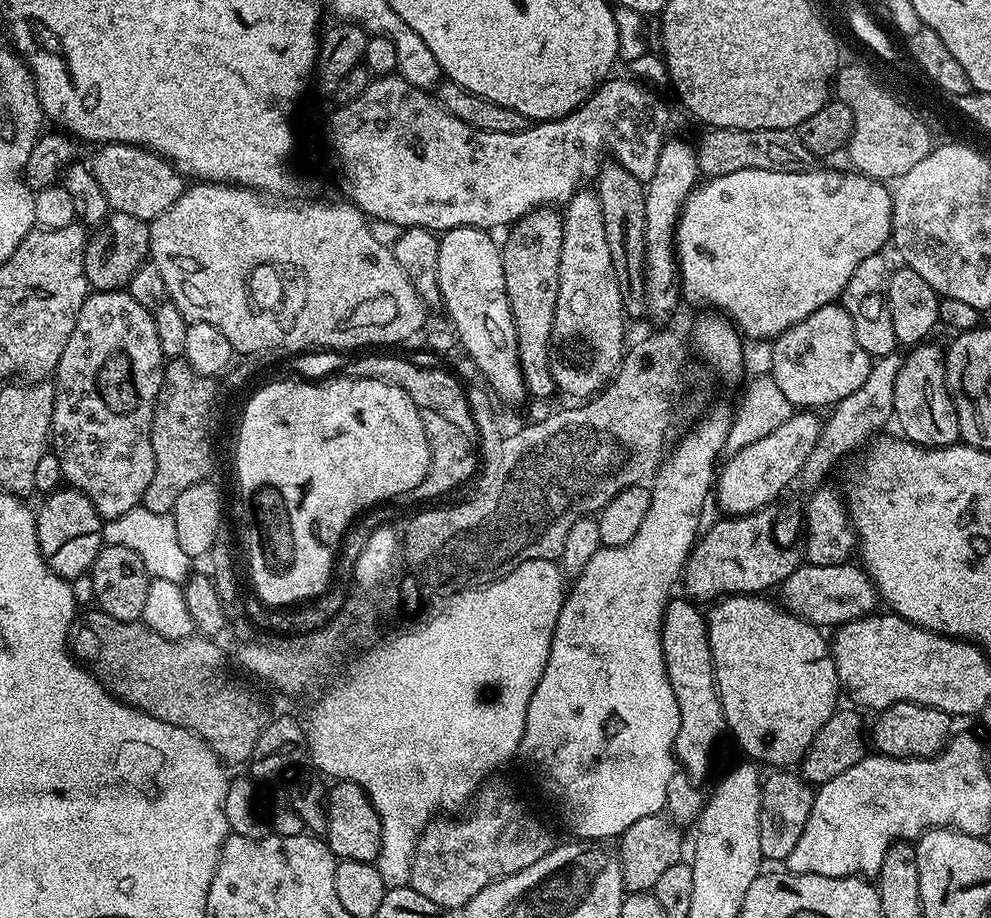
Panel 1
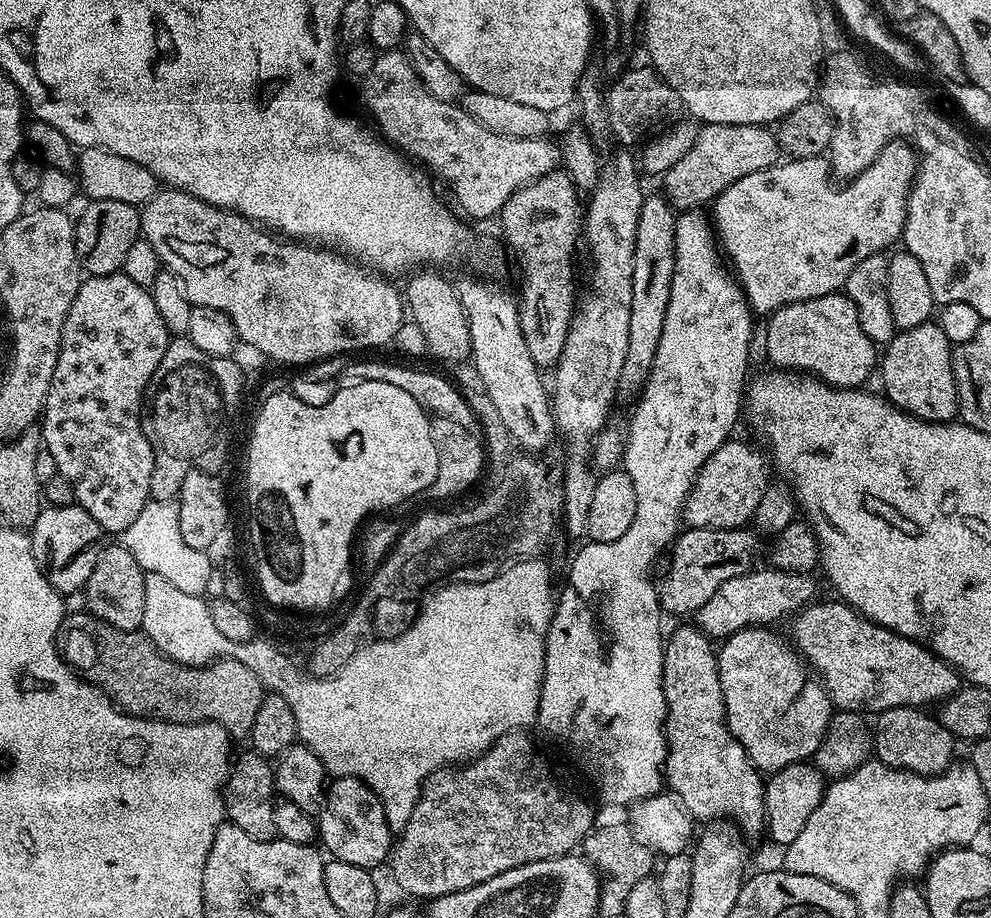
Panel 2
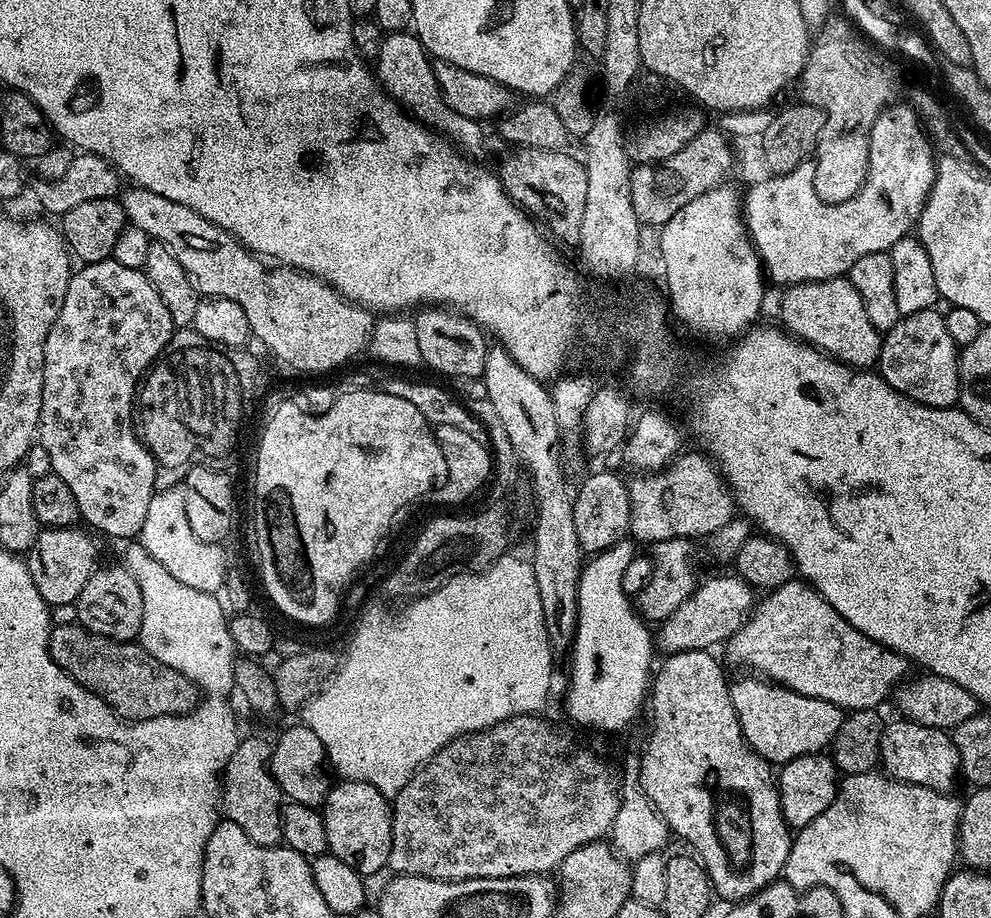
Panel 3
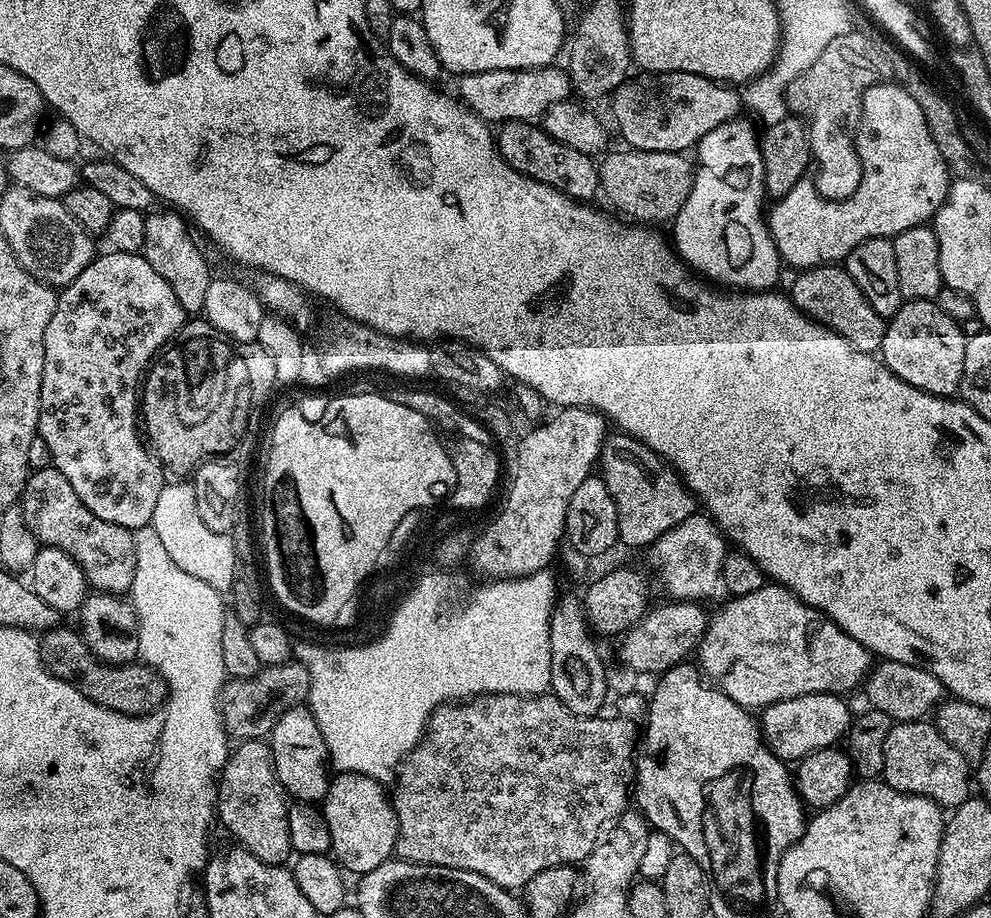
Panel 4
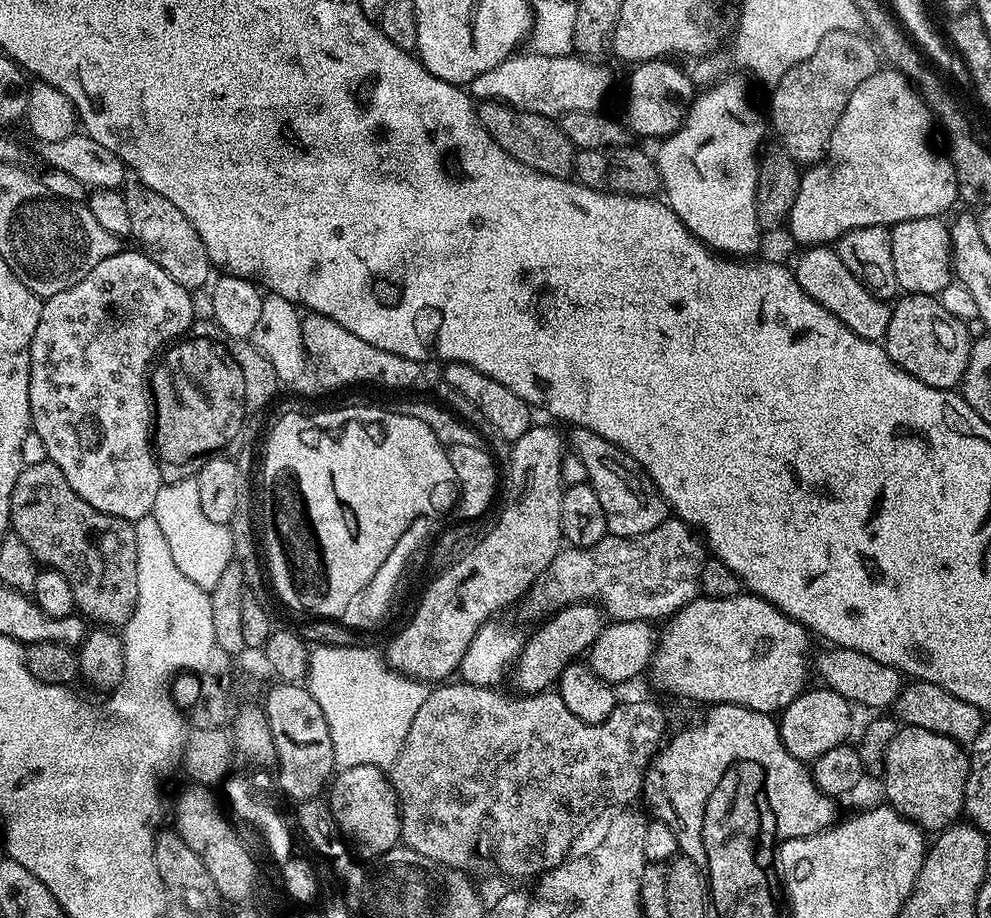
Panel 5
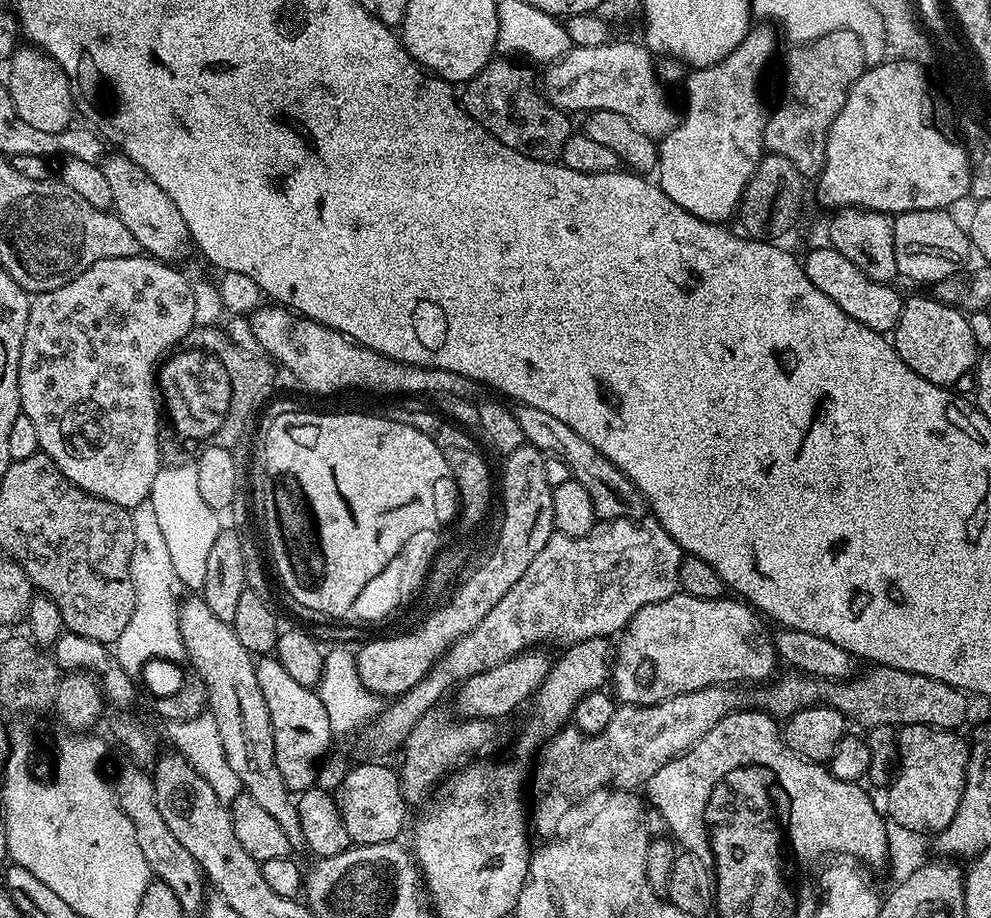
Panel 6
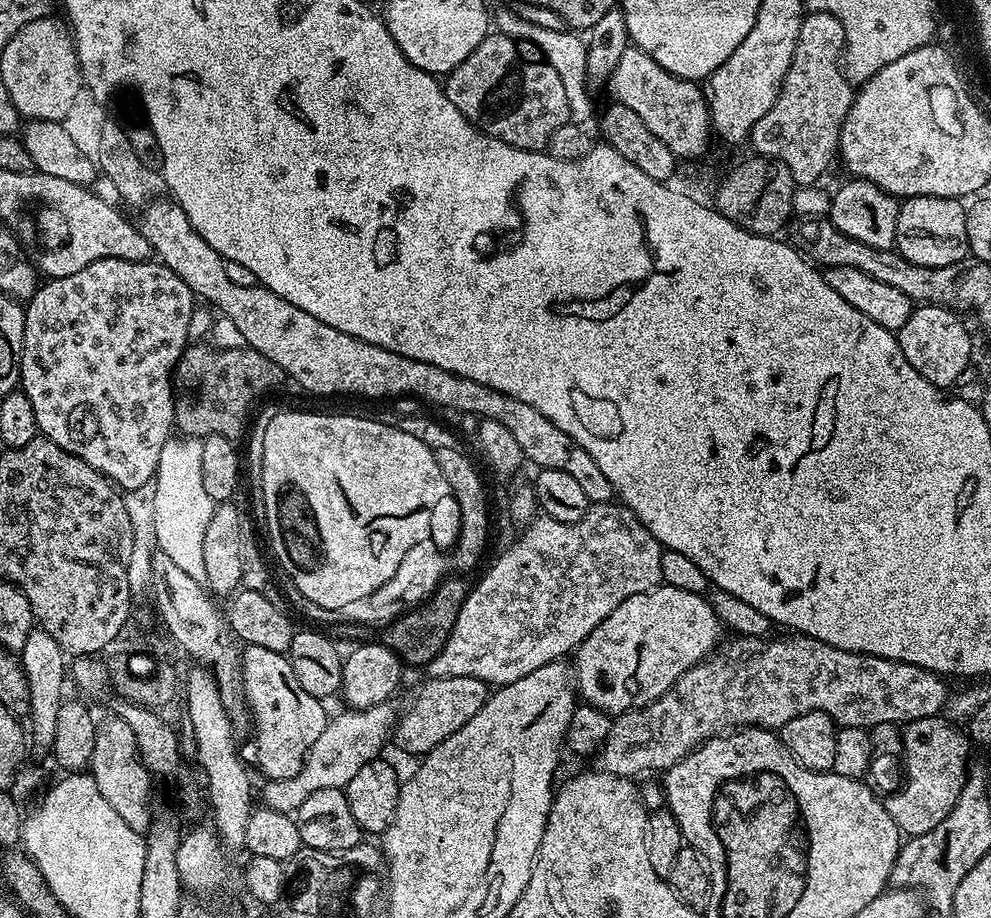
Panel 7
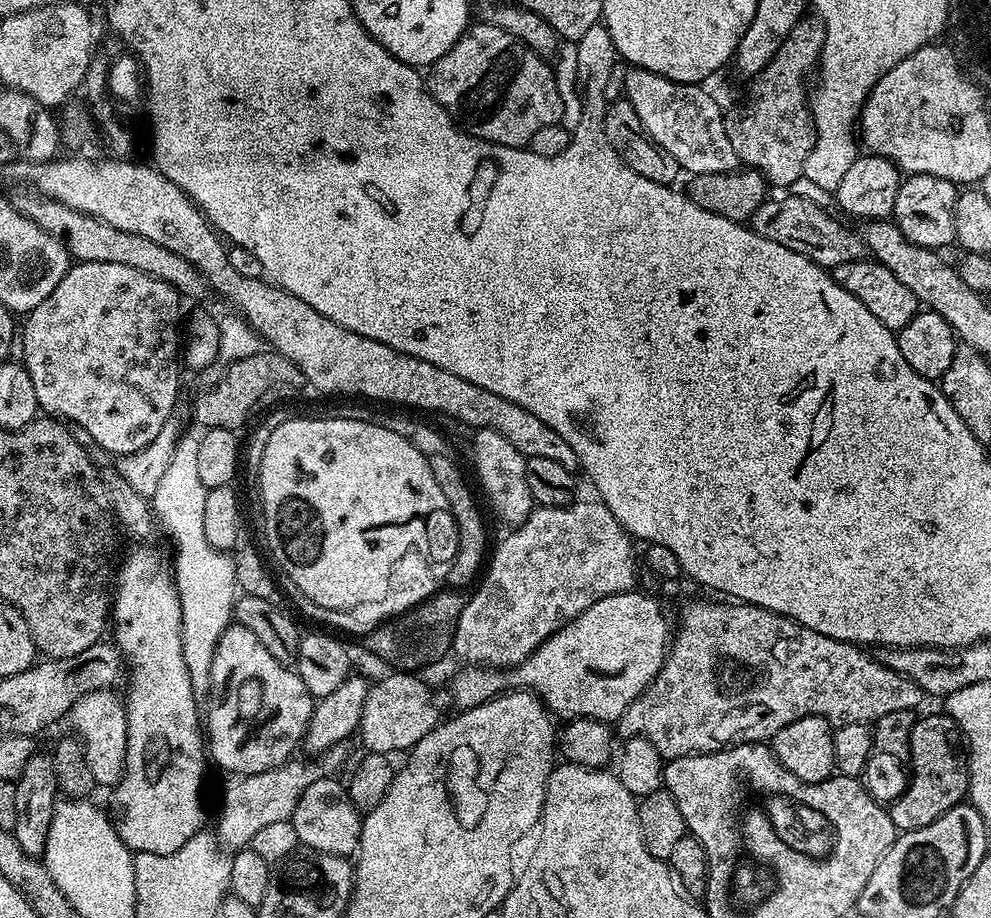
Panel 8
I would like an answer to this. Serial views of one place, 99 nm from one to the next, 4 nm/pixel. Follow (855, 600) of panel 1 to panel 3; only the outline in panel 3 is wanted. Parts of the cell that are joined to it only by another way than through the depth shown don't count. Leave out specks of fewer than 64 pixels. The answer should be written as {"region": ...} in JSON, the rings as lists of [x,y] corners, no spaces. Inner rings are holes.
{"region":[[[735,574],[716,576],[713,580],[706,581],[705,584],[704,581],[697,583],[696,589],[690,594],[690,598],[686,598],[686,602],[682,602],[682,606],[678,606],[678,610],[674,610],[674,614],[670,614],[670,618],[659,625],[659,651],[661,648],[661,653],[671,654],[686,650],[712,650],[715,649],[715,644],[723,645],[748,621],[748,615],[752,613],[754,607],[752,596],[754,596],[754,589]]]}

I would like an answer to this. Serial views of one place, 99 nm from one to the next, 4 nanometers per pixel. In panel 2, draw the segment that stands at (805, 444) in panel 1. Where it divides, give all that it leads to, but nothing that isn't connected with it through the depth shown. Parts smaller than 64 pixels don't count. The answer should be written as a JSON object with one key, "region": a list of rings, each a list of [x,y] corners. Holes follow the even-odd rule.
{"region":[[[730,438],[702,466],[697,474],[692,492],[684,503],[683,523],[690,528],[723,528],[745,527],[755,517],[770,483],[770,460],[756,448],[743,444],[737,438]]]}

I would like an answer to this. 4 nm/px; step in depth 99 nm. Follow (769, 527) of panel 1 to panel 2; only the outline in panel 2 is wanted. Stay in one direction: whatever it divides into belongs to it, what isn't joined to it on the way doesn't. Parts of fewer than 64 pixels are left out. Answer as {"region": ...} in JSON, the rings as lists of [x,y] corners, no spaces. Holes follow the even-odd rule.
{"region":[[[748,526],[722,530],[685,527],[670,549],[668,569],[665,570],[664,577],[659,577],[658,580],[661,609],[672,616],[699,613],[700,608],[706,606],[710,598],[714,598],[714,592],[722,586],[722,582],[730,582],[730,578],[738,578],[753,571],[757,563],[756,555],[760,552],[759,538],[761,539]]]}

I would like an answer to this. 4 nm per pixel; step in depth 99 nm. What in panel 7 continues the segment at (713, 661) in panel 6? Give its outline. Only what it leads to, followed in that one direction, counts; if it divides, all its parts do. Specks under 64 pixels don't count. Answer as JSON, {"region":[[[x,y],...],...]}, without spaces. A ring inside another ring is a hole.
{"region":[[[661,583],[659,588],[655,588],[649,592],[643,592],[642,594],[634,594],[630,598],[626,598],[626,602],[622,602],[622,606],[618,606],[618,610],[614,610],[614,614],[606,617],[606,619],[581,642],[579,648],[577,648],[574,653],[574,659],[576,659],[576,664],[574,663],[575,687],[578,689],[583,703],[592,704],[595,708],[601,708],[602,711],[609,714],[630,712],[633,708],[644,708],[647,704],[653,704],[662,694],[666,694],[666,690],[670,690],[670,686],[674,686],[674,682],[678,682],[678,680],[682,678],[682,674],[686,674],[686,670],[690,670],[694,665],[702,663],[704,659],[717,651],[718,645],[721,643],[720,632],[722,633],[720,620],[715,616],[714,610],[708,605],[708,601],[703,595],[690,594],[690,590],[678,590],[674,586]]]}

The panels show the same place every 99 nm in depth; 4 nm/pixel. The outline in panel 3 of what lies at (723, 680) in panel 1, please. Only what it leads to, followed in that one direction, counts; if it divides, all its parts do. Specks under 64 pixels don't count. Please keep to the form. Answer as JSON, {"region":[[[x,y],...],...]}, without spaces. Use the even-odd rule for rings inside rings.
{"region":[[[752,674],[745,677],[745,680],[731,681],[730,698],[746,742],[763,760],[773,766],[783,766],[806,754],[823,753],[831,745],[844,721],[842,709],[822,698],[798,694]]]}

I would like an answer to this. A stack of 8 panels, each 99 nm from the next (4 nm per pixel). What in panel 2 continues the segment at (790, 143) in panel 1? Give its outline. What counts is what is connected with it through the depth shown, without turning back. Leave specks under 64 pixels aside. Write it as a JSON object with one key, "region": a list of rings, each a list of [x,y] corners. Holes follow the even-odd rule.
{"region":[[[706,124],[699,129],[700,133],[695,133],[692,136],[692,145],[686,154],[683,154],[682,158],[675,162],[668,170],[662,175],[662,181],[664,181],[664,189],[662,189],[663,195],[666,197],[669,204],[676,210],[700,210],[705,206],[703,204],[711,205],[715,201],[716,197],[723,194],[727,188],[734,182],[738,182],[738,178],[746,178],[746,174],[754,174],[758,170],[763,168],[771,168],[773,164],[777,163],[781,159],[782,149],[779,142],[776,140],[775,135],[767,127],[758,124]]]}

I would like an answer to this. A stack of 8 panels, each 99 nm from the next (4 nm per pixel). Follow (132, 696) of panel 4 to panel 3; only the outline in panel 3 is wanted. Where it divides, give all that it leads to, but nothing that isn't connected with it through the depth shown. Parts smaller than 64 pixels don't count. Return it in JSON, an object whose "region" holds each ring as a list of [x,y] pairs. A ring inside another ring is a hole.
{"region":[[[79,622],[70,626],[53,627],[48,636],[48,649],[50,658],[61,670],[70,674],[70,678],[77,680],[83,688],[105,700],[122,720],[135,722],[163,716],[184,716],[187,712],[193,712],[202,699],[202,693],[193,680],[186,678],[186,674],[182,674],[180,670],[170,670],[170,666],[158,662],[158,658],[154,658],[154,654],[146,651],[139,642],[99,636],[86,630]]]}

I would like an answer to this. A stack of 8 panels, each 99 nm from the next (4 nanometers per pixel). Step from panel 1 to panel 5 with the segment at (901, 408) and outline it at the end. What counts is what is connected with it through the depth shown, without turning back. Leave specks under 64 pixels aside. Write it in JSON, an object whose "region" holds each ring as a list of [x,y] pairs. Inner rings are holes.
{"region":[[[904,294],[892,304],[890,326],[882,341],[898,367],[918,378],[918,382],[926,382],[926,386],[945,390],[955,389],[963,381],[972,342],[967,326],[940,298],[926,294]]]}

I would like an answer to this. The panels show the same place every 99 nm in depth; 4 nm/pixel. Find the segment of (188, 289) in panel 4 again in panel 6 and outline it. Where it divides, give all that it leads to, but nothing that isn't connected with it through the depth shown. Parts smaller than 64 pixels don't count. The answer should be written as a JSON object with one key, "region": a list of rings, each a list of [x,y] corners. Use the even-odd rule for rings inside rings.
{"region":[[[123,154],[109,155],[103,161],[102,167],[106,174],[106,182],[110,185],[110,198],[112,199],[111,211],[134,234],[141,253],[147,254],[153,260],[165,262],[180,262],[184,256],[184,247],[189,247],[190,237],[186,218],[182,218],[182,210],[170,202],[170,194],[138,166],[128,156]],[[112,156],[112,157],[111,157]]]}

